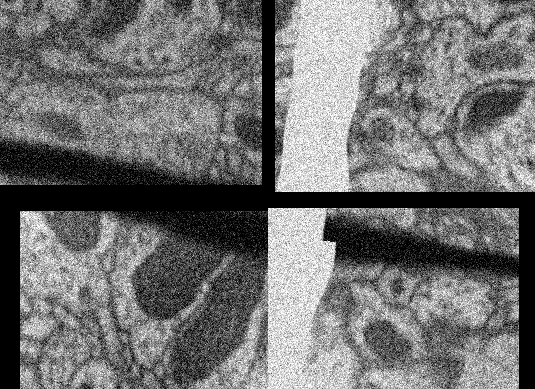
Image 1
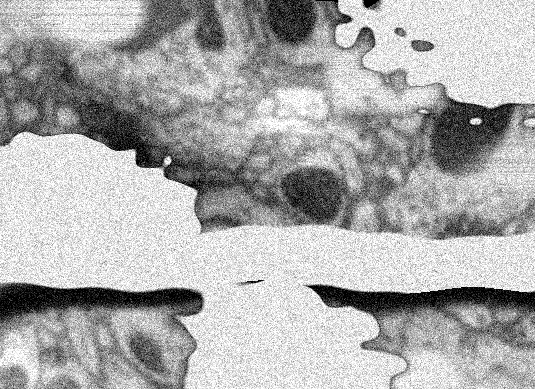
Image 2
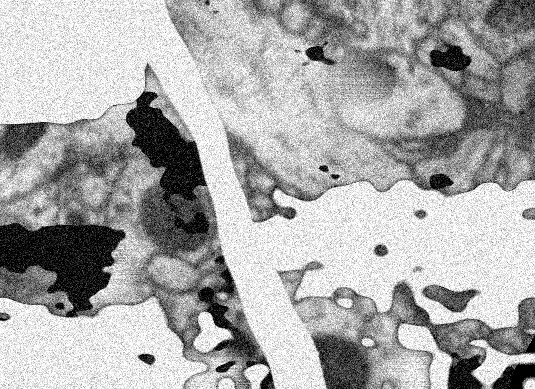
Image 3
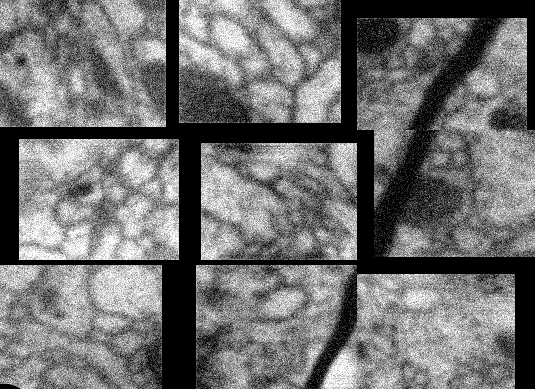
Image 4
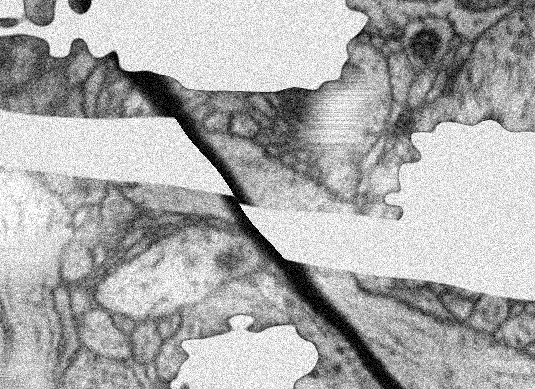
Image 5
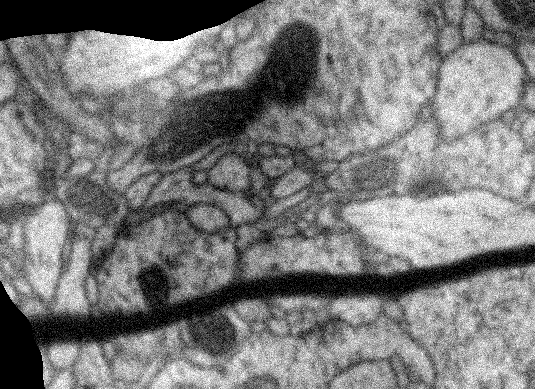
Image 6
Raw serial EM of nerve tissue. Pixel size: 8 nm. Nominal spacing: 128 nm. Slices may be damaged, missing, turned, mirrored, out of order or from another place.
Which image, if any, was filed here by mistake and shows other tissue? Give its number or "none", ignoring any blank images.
4

